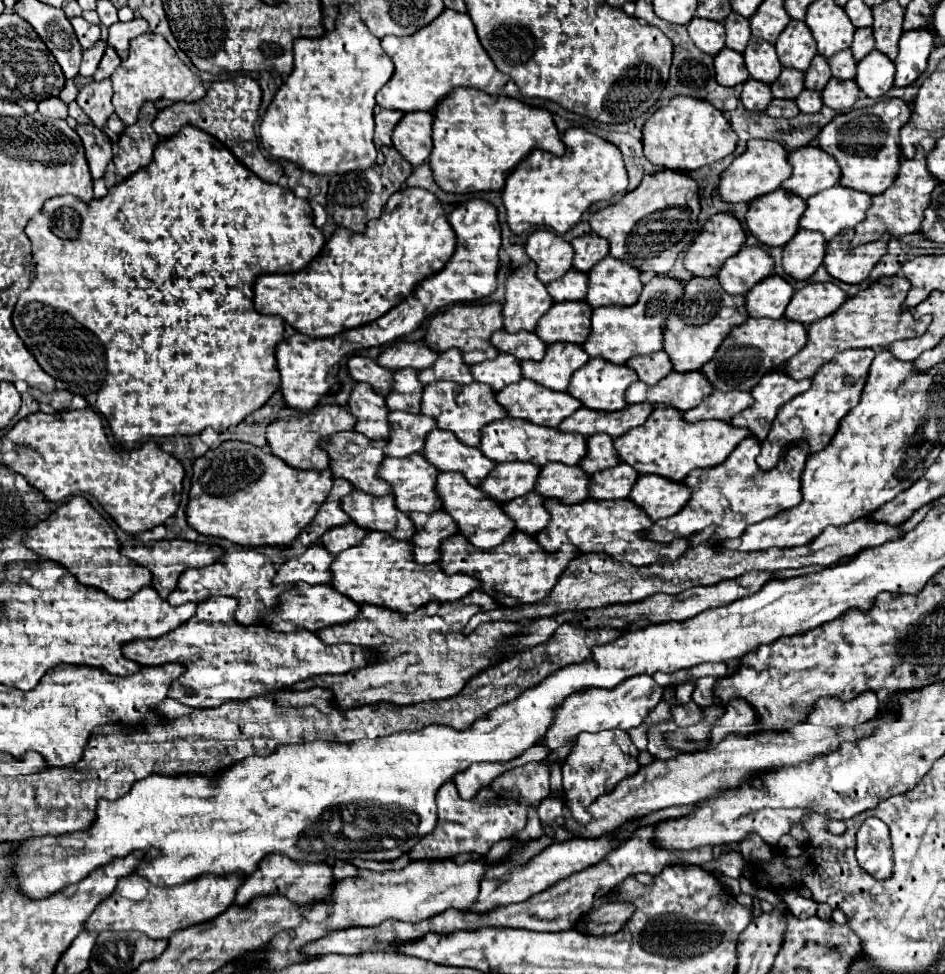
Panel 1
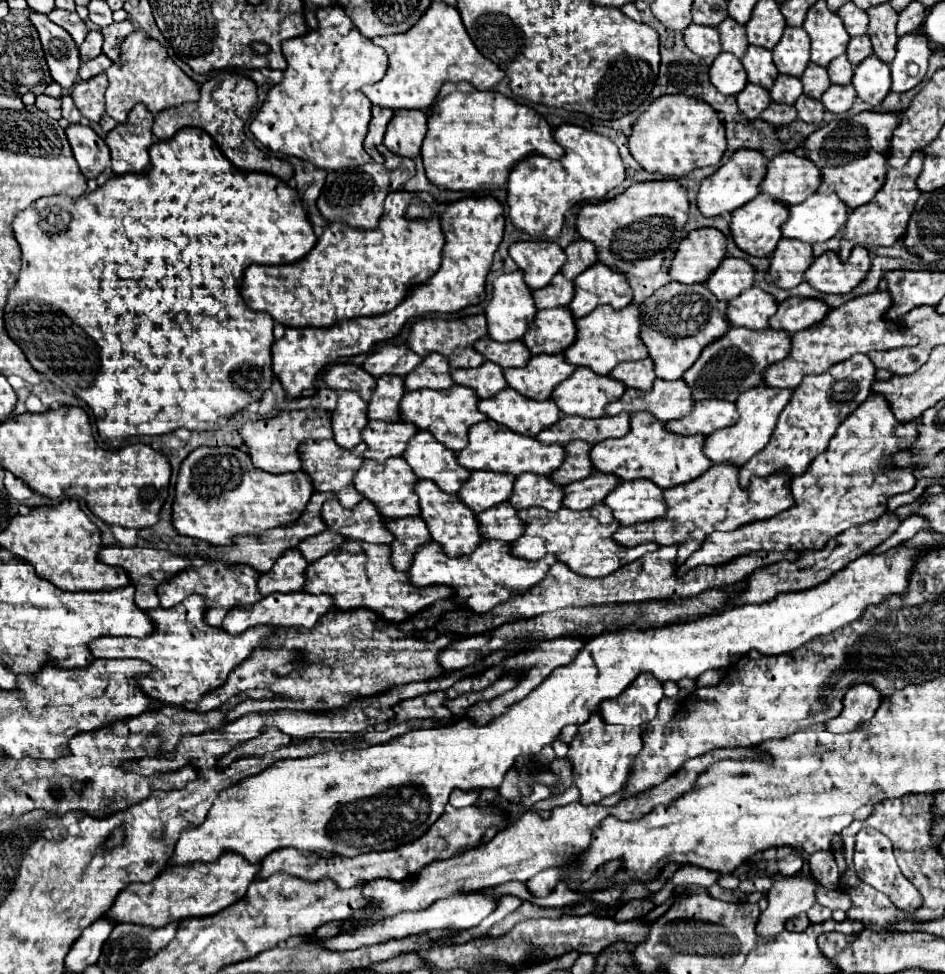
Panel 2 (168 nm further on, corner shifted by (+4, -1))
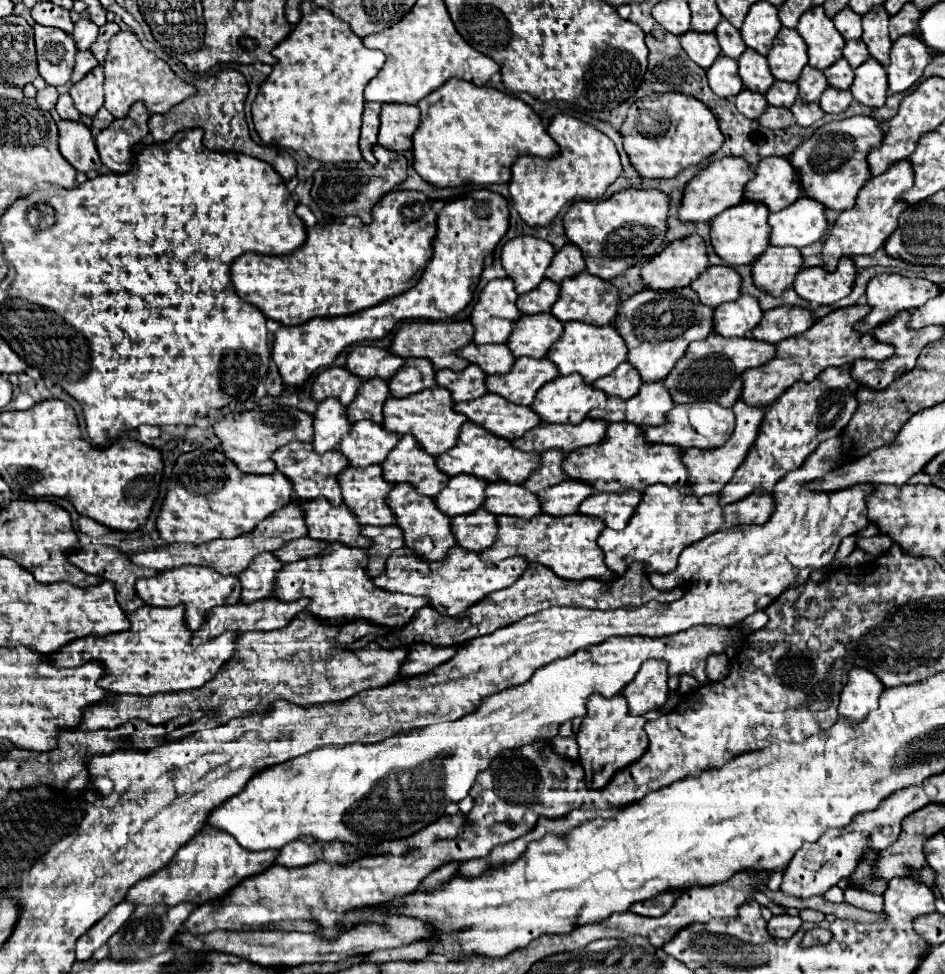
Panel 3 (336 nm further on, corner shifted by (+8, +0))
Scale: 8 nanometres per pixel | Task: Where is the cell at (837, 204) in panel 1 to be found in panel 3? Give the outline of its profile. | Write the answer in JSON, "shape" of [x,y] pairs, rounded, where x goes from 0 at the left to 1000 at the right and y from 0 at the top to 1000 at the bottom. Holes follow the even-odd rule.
{"shape":[[[849,201],[828,218],[817,218],[813,222],[813,230],[817,234],[815,240],[817,253],[851,255],[872,242],[874,236],[872,211],[866,209],[863,205]]]}

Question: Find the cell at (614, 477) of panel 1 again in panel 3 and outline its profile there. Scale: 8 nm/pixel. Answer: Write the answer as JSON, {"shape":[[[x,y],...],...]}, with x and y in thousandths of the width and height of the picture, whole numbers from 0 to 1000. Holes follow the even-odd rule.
{"shape":[[[597,493],[584,501],[569,505],[569,513],[574,513],[574,528],[593,532],[610,528],[614,515],[624,507],[629,507],[629,501],[624,501],[624,497],[612,493]]]}

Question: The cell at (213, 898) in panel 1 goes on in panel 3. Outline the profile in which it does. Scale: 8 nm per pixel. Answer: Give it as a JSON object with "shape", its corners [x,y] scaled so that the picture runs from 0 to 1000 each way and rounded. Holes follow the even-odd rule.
{"shape":[[[216,848],[210,858],[205,858],[205,862],[197,867],[197,871],[188,873],[188,879],[184,879],[184,883],[180,883],[180,887],[171,891],[171,895],[159,899],[159,903],[148,903],[146,908],[142,908],[142,912],[138,912],[133,920],[133,926],[152,930],[186,930],[190,926],[218,928],[224,924],[233,924],[260,899],[269,899],[290,889],[292,881],[294,875],[265,875],[256,871],[241,854]]]}

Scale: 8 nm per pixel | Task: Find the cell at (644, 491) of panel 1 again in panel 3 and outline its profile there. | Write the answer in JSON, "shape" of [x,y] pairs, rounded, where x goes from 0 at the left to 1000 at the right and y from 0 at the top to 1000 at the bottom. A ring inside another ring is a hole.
{"shape":[[[665,503],[665,505],[633,505],[622,509],[614,520],[612,526],[618,530],[635,532],[641,542],[658,544],[667,530],[671,528],[671,522],[679,513],[677,505]]]}

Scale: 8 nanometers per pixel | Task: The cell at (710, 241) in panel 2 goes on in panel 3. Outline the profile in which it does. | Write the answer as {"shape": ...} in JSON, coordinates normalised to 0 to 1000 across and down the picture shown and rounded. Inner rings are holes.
{"shape":[[[728,242],[707,251],[692,267],[679,273],[677,285],[684,296],[711,298],[728,294],[749,275],[747,253],[741,242]]]}

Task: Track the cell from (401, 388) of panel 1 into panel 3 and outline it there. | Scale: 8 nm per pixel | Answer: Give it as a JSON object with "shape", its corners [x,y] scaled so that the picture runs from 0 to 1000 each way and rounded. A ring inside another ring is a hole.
{"shape":[[[392,388],[383,392],[383,398],[379,400],[379,407],[372,411],[368,421],[368,431],[394,431],[398,435],[404,435],[404,417],[406,411],[413,407],[411,394],[402,388]]]}

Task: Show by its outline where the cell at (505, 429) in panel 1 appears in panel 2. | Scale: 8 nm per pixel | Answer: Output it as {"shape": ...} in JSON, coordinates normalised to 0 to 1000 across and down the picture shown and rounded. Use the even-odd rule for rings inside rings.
{"shape":[[[510,432],[497,438],[495,443],[495,457],[485,465],[485,475],[497,484],[516,482],[516,484],[531,484],[531,486],[571,486],[582,488],[590,477],[595,477],[595,469],[599,469],[599,461],[595,457],[578,457],[567,453],[565,449],[557,449],[550,445],[544,445],[535,440],[533,436],[527,436],[525,432]]]}

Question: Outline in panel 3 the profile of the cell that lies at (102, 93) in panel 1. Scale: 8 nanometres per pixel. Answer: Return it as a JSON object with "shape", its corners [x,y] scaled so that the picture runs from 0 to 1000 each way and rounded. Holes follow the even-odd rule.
{"shape":[[[108,68],[95,72],[83,86],[76,86],[74,99],[78,101],[78,107],[85,117],[89,119],[99,119],[108,107],[110,107],[110,94],[108,94]]]}

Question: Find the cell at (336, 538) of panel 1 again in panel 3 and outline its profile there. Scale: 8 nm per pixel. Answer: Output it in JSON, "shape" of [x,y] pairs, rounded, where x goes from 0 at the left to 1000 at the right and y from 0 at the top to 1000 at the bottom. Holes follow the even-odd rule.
{"shape":[[[324,550],[324,552],[303,556],[298,563],[294,563],[290,567],[290,571],[294,571],[294,575],[298,575],[298,579],[307,579],[307,577],[315,577],[315,575],[326,573],[326,571],[334,571],[345,563],[347,563],[347,559],[337,556],[337,554],[328,554]]]}

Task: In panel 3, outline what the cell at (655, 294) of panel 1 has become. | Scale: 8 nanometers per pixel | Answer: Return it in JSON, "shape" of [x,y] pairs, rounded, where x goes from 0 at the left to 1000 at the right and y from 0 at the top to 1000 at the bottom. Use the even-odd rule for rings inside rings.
{"shape":[[[597,331],[597,341],[593,349],[586,351],[578,368],[582,368],[588,374],[593,384],[612,382],[620,394],[626,394],[629,390],[646,384],[654,374],[658,374],[662,370],[662,361],[665,357],[648,333],[626,335],[616,331]]]}

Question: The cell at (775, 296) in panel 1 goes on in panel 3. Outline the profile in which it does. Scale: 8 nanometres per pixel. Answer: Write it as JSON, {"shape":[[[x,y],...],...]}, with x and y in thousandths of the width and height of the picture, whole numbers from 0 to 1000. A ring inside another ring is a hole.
{"shape":[[[785,302],[781,308],[756,316],[756,341],[768,347],[789,347],[804,331],[804,326],[806,318],[802,314],[802,308]]]}

